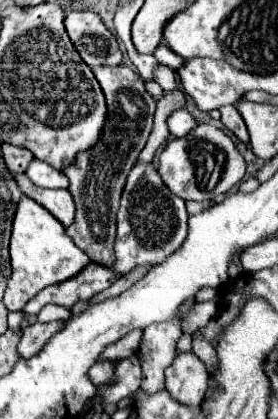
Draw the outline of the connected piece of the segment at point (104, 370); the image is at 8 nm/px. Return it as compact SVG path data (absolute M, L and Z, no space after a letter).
M98 361L90 369L90 381L100 389L104 385L114 383L114 371L116 371L116 361Z

